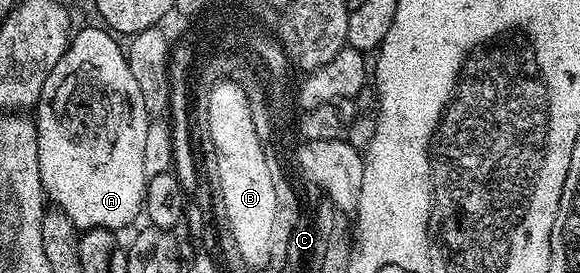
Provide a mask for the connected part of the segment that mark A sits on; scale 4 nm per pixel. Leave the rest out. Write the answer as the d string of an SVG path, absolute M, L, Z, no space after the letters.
M96 26L80 30L77 34L75 31L68 43L68 50L58 64L54 64L40 93L40 101L34 107L38 168L45 195L51 201L52 198L56 201L53 203L64 211L64 215L77 228L85 231L103 226L106 230L116 232L119 226L130 225L136 213L141 213L144 204L146 177L143 156L150 115L143 103L141 89L128 67L125 47L120 47L107 29Z

